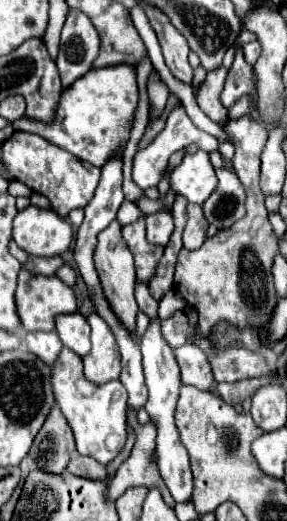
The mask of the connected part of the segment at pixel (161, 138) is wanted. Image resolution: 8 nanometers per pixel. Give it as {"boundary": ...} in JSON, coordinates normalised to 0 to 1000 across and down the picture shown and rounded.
{"boundary":[[[613,203],[599,207],[599,215],[585,219],[585,230],[578,230],[578,242],[571,250],[530,269],[530,276],[516,276],[509,284],[488,284],[467,299],[467,319],[460,319],[460,345],[481,361],[509,365],[523,357],[544,357],[564,342],[564,330],[592,307],[592,299],[627,288],[627,284],[648,284],[662,276],[683,276],[697,288],[718,288],[718,292],[746,292],[760,288],[760,269],[746,261],[732,261],[725,253],[704,253],[676,242],[676,234],[655,226],[641,203]]]}

